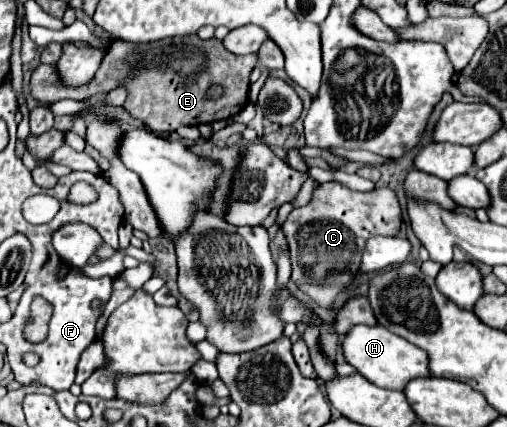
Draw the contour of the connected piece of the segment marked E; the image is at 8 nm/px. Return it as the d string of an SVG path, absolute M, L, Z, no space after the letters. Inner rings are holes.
M198 34L142 44L114 40L94 80L90 80L86 86L68 88L64 82L60 82L56 66L40 64L32 74L30 92L38 102L52 104L64 98L88 100L96 94L126 88L128 96L122 108L134 118L142 120L152 132L168 134L176 132L180 126L200 126L234 118L248 104L248 78L256 64L256 54L234 56L222 46L220 40L202 40ZM210 86L222 86L222 98L208 98Z

